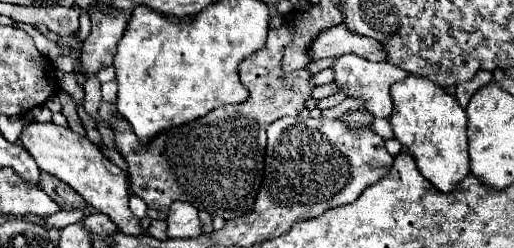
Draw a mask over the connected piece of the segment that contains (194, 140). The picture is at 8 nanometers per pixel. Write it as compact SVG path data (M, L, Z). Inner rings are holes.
M283 26L271 30L265 46L239 64L239 78L249 91L249 98L243 104L223 106L205 118L171 128L153 138L147 148L139 144L129 122L117 118L111 128L115 130L117 148L129 164L133 194L163 214L169 212L175 200L189 202L225 220L251 212L263 180L265 128L283 116L297 116L315 88L305 68L293 74L281 72L281 56L291 38L293 34Z

